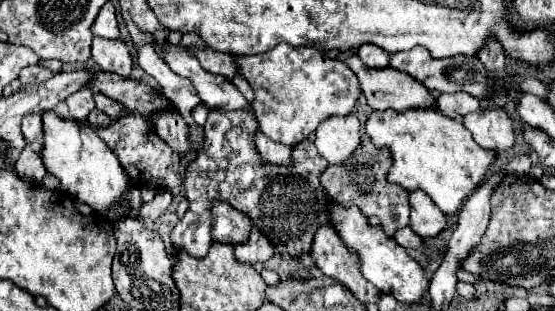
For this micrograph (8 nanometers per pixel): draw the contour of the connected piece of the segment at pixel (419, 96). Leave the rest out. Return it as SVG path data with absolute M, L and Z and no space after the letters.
M355 54L355 56L349 56L347 60L347 66L353 70L353 74L357 76L359 80L359 86L361 86L361 92L363 96L367 98L367 104L373 108L373 110L407 110L407 108L415 108L415 106L421 106L421 108L435 108L435 98L431 96L429 90L425 90L425 86L417 84L409 74L403 74L399 70L391 70L391 68L369 68L361 62L361 58Z

